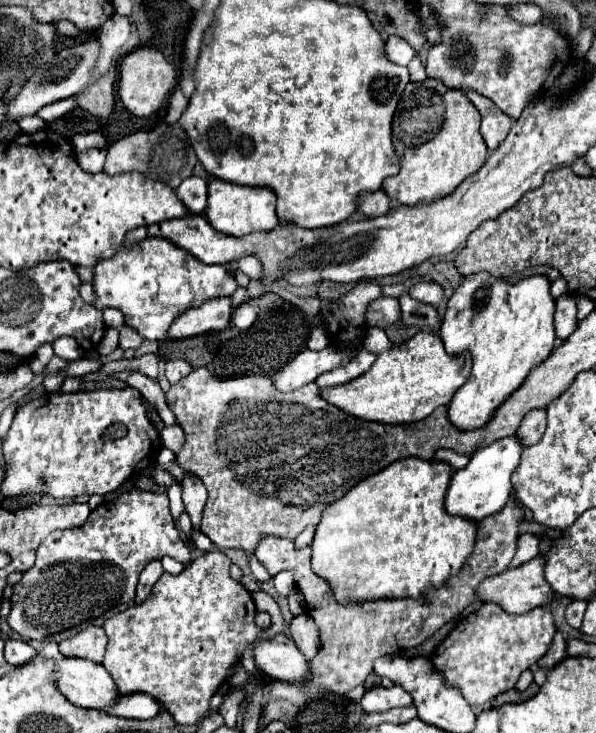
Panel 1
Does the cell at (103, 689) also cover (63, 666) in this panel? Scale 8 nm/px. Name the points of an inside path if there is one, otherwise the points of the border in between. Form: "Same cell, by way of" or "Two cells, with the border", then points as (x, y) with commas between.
Same cell, by way of (83, 675)

